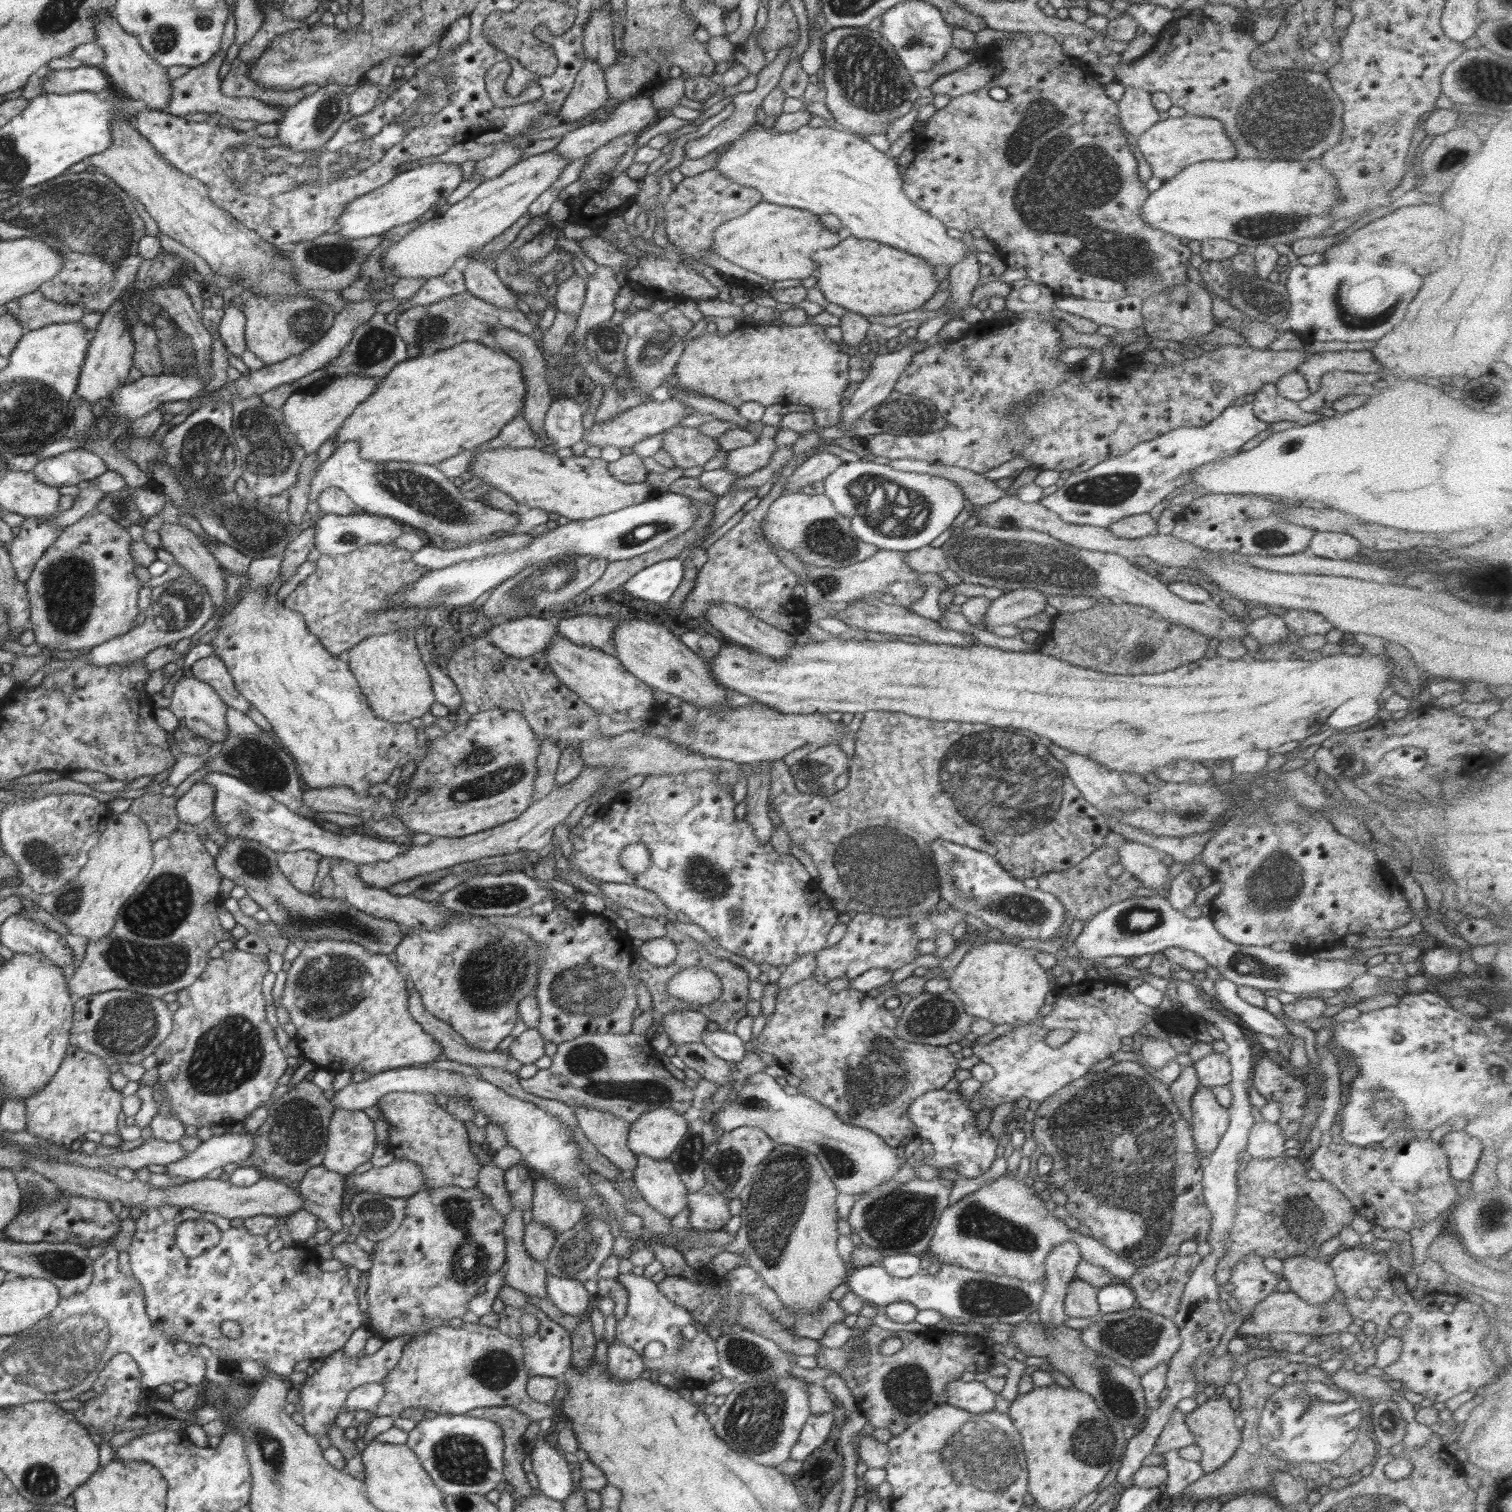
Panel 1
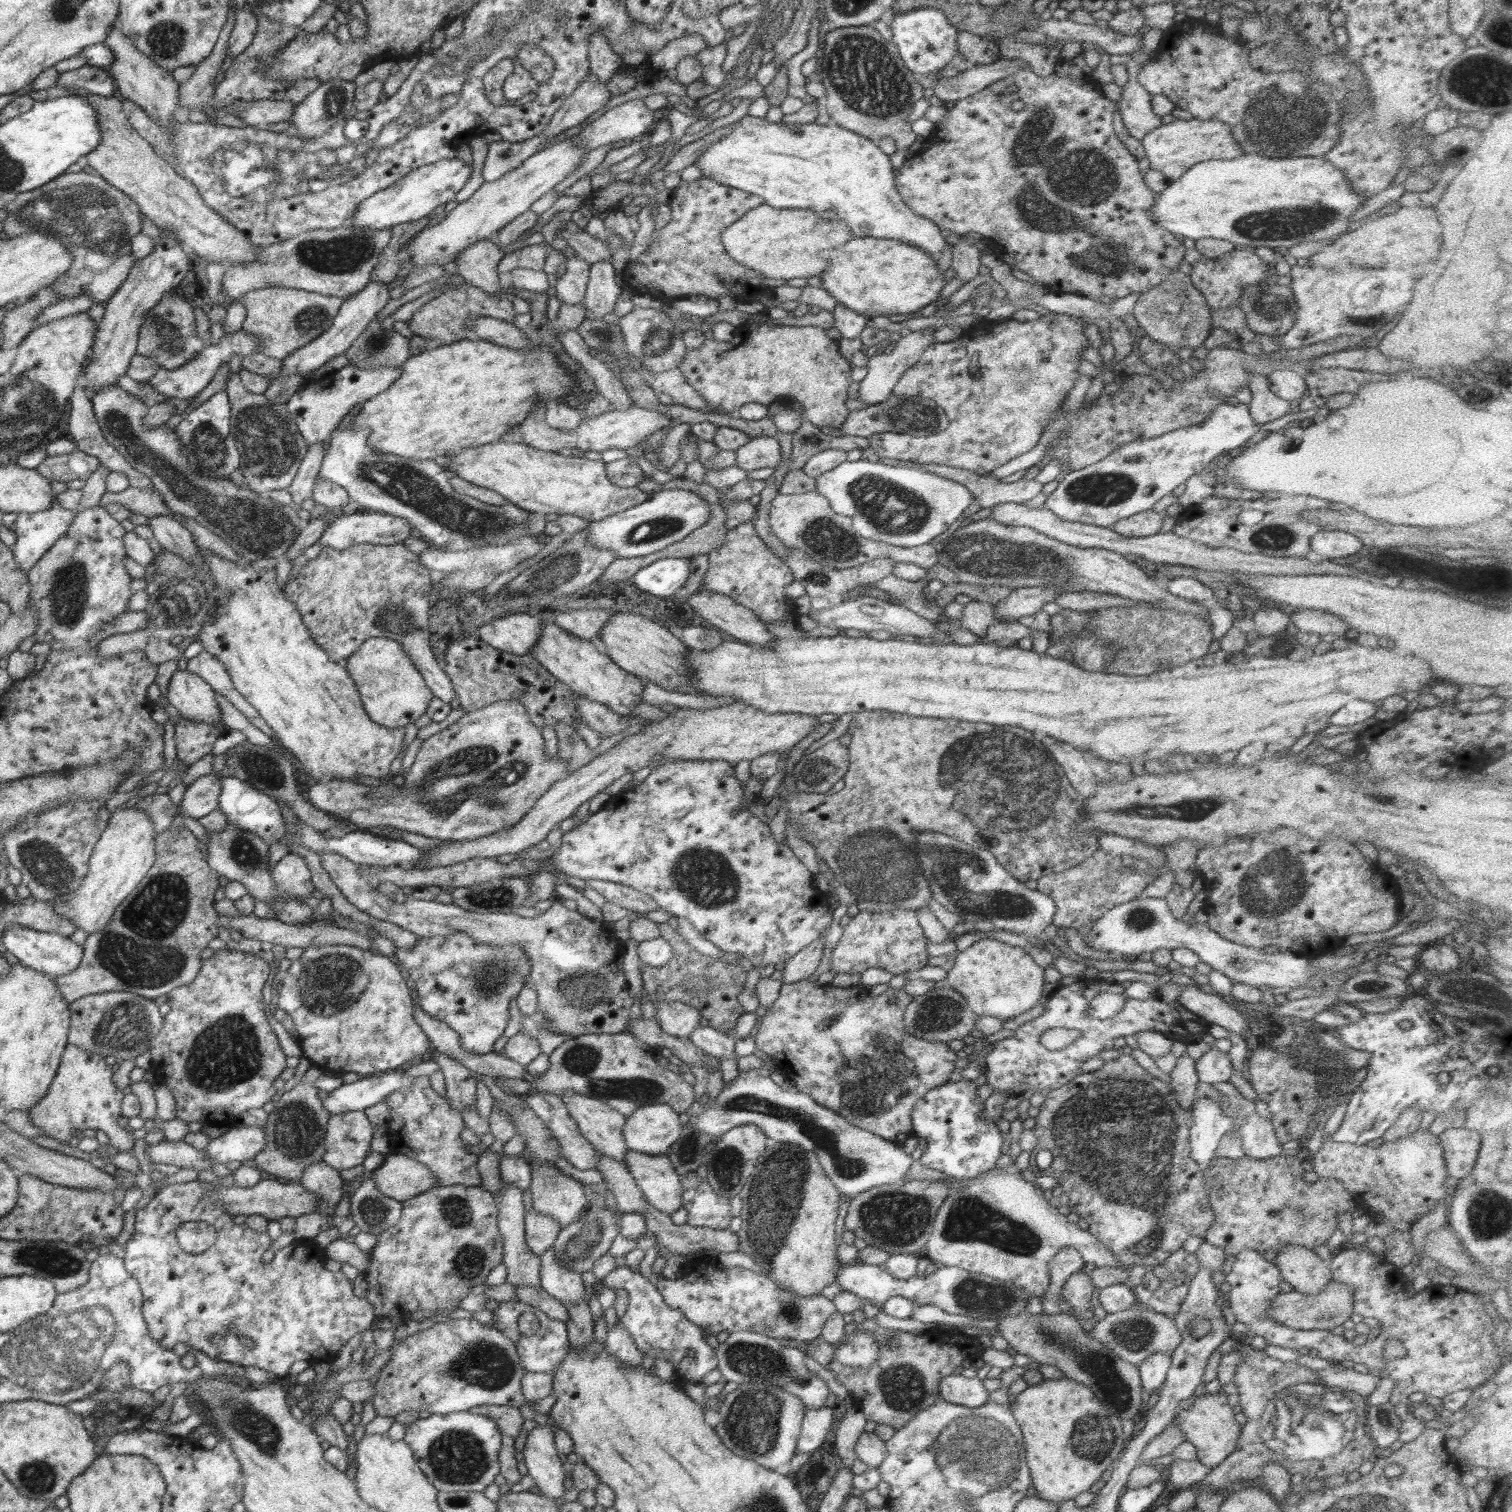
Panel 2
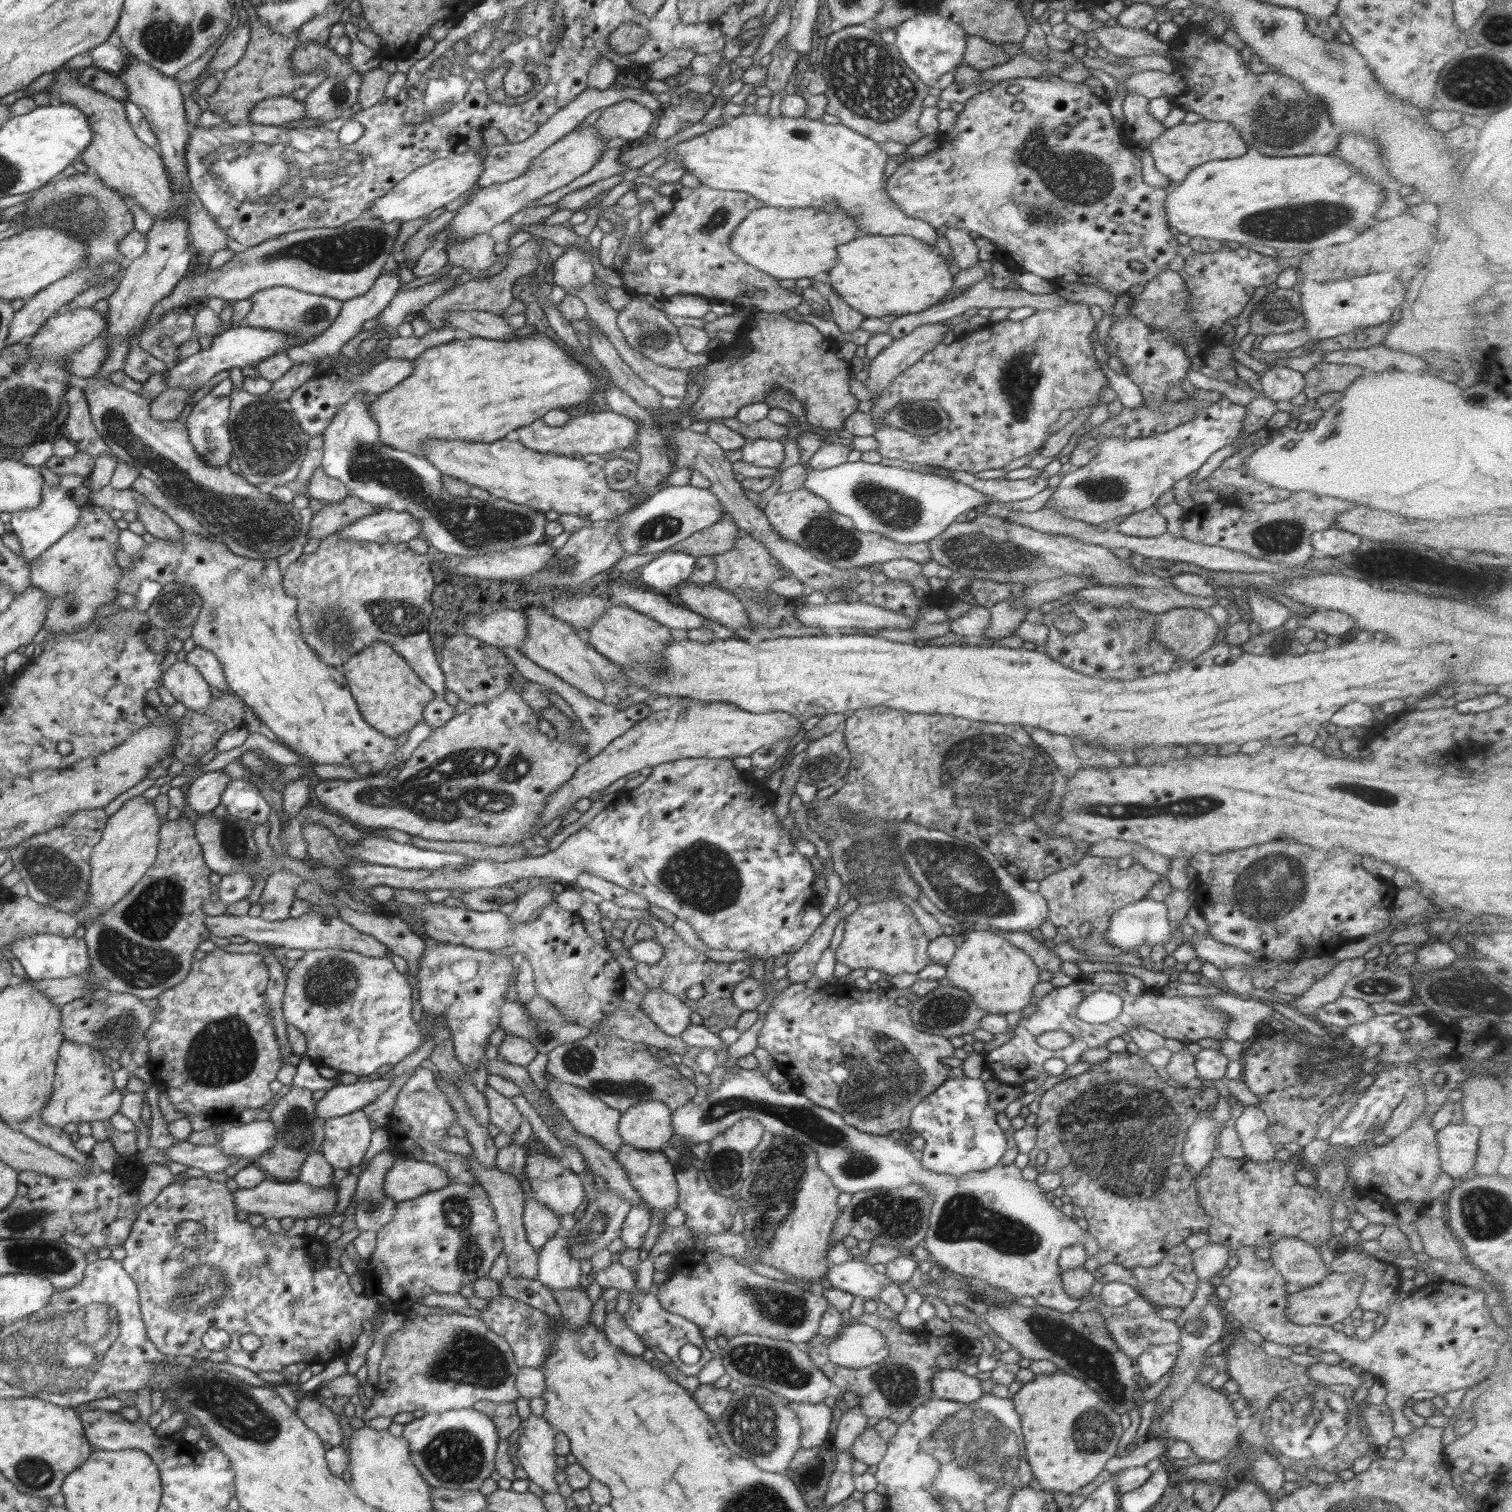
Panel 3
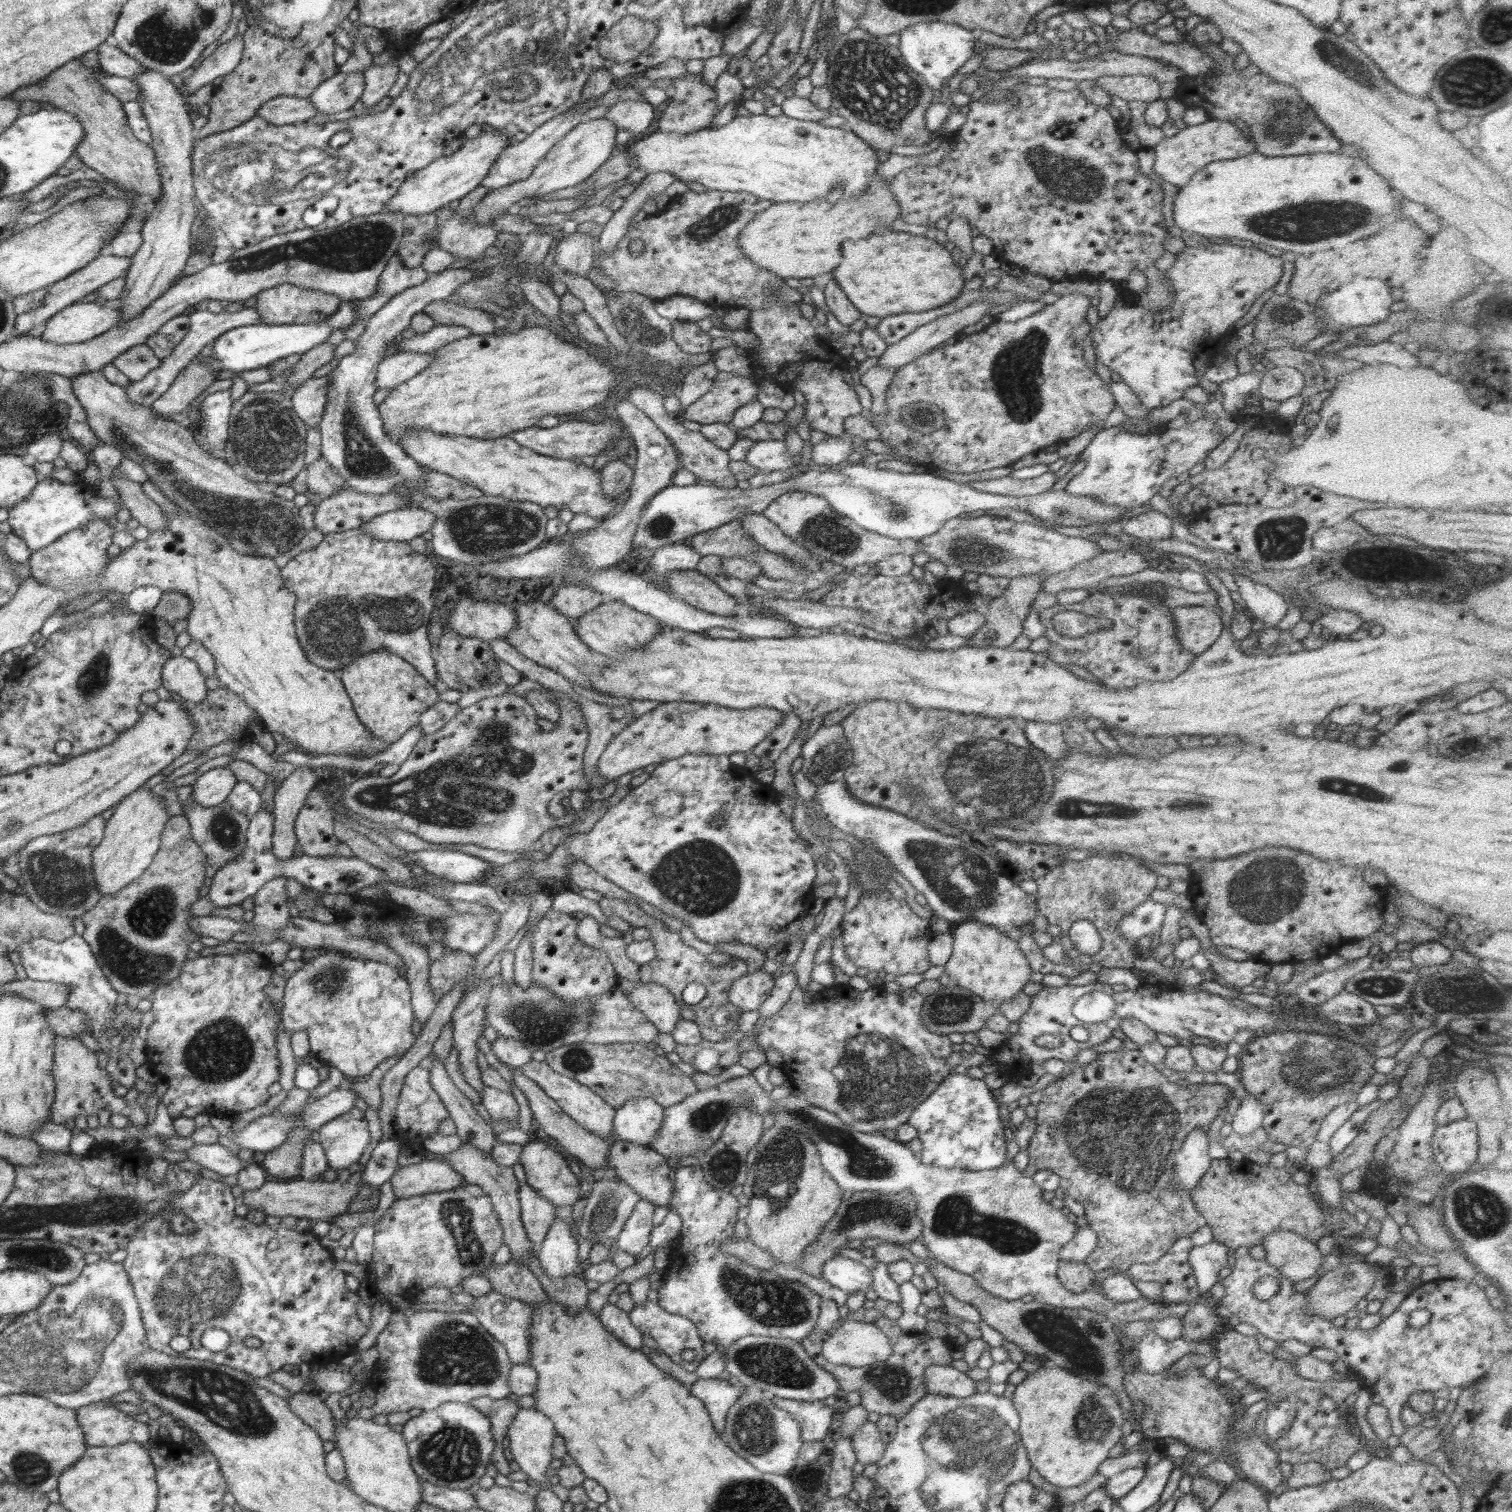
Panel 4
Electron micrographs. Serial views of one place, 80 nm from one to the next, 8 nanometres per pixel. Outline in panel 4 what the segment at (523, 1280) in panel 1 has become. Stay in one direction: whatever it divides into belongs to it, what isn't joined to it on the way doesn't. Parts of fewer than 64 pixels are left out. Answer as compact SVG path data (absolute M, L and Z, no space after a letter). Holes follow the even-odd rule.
M462 1143L458 1150L444 1154L446 1163L463 1177L467 1184L477 1185L482 1191L491 1198L498 1222L503 1232L503 1244L506 1245L511 1252L511 1259L518 1264L527 1267L525 1262L531 1257L536 1247L532 1241L528 1240L521 1220L520 1192L519 1182L513 1174L513 1169L496 1165L489 1156L484 1154L482 1150L476 1150L476 1146L472 1143Z

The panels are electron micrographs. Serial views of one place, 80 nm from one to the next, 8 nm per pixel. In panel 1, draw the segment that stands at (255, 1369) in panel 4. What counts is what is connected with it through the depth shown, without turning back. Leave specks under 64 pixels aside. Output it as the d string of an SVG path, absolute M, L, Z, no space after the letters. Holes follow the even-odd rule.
M162 1205L160 1208L146 1208L140 1214L140 1218L136 1220L136 1233L132 1239L132 1242L127 1250L129 1254L128 1264L125 1266L132 1269L133 1275L137 1282L142 1286L144 1292L144 1299L146 1304L146 1312L150 1317L150 1320L153 1322L153 1326L158 1330L161 1330L164 1334L167 1334L172 1341L176 1342L177 1340L183 1340L188 1344L194 1346L208 1346L211 1351L220 1356L223 1359L235 1359L236 1361L242 1360L252 1360L256 1362L261 1367L264 1367L267 1371L274 1372L282 1376L290 1376L292 1372L295 1371L295 1366L298 1362L302 1360L315 1360L318 1358L325 1358L330 1356L333 1352L340 1350L346 1344L346 1341L350 1338L350 1335L356 1330L356 1328L368 1327L369 1324L369 1314L365 1315L360 1311L359 1300L357 1292L350 1286L347 1271L347 1265L336 1272L327 1272L321 1270L319 1267L320 1259L315 1248L305 1247L302 1243L294 1244L292 1247L280 1249L277 1252L271 1252L268 1249L268 1241L265 1236L252 1236L246 1228L232 1228L230 1226L230 1219L222 1218L218 1214L211 1214L208 1212L198 1212L198 1210L192 1210L192 1208L176 1208L177 1206L172 1205ZM202 1219L204 1221L212 1222L216 1227L220 1228L221 1239L219 1240L216 1246L212 1247L212 1250L201 1254L197 1257L189 1257L185 1255L176 1244L175 1241L175 1231L176 1228L185 1221L188 1220L197 1220ZM224 1320L236 1320L242 1329L242 1335L237 1339L229 1338L225 1336L220 1330L220 1324Z

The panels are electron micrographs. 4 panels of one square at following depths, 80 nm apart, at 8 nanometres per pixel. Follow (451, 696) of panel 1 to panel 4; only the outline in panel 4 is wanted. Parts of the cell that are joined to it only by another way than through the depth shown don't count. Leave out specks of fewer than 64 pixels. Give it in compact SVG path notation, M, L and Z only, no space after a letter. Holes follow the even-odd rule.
M359 528L345 530L339 533L328 533L324 536L318 546L308 551L299 550L294 557L290 559L287 564L280 571L283 583L290 592L296 595L295 609L294 609L294 624L298 642L312 664L330 671L341 669L348 666L349 663L354 662L358 657L370 651L388 650L403 658L406 662L419 672L419 674L428 680L432 686L442 687L438 671L436 671L436 664L432 656L433 648L432 642L428 639L426 633L426 626L431 622L432 611L434 607L434 586L436 586L436 568L434 568L433 559L428 558L423 553L416 552L407 542L380 540L366 533L363 533Z

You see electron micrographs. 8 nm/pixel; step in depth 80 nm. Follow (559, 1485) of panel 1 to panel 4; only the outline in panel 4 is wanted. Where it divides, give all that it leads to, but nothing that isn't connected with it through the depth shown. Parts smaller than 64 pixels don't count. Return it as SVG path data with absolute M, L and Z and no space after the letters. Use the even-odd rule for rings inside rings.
M520 1407L514 1420L510 1423L508 1434L506 1434L509 1442L511 1442L509 1448L512 1453L512 1458L516 1460L521 1470L523 1470L529 1478L541 1484L540 1486L550 1490L552 1484L550 1483L551 1469L549 1466L553 1459L551 1452L555 1434L554 1423L548 1417L545 1417L544 1414L536 1409L524 1407Z

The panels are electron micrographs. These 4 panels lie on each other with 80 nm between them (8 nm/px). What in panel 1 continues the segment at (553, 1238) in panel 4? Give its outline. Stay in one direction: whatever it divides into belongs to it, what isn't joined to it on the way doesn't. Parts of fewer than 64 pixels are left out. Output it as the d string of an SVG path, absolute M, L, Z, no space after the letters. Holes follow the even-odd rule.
M547 1272L546 1287L552 1304L563 1313L572 1316L587 1314L590 1296L579 1280L548 1275Z

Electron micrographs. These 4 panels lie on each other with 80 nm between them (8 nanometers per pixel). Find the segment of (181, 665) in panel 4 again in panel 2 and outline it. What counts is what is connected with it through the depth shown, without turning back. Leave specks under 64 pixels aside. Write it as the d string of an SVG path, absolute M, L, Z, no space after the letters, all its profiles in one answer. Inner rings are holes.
M176 670L170 684L168 686L169 704L175 707L181 718L186 720L193 720L213 725L216 721L222 719L221 708L215 700L215 692L212 688L188 670Z

